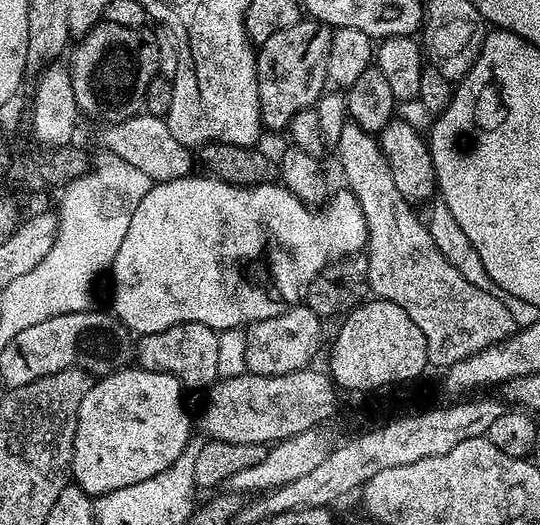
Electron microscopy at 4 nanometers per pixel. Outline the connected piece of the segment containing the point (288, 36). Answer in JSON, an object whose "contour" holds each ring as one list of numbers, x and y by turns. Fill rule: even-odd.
{"contour":[[302,17,290,29,278,29,256,51,260,121,265,128,283,132,299,111,315,108,326,91,326,53,333,28,317,19]]}

